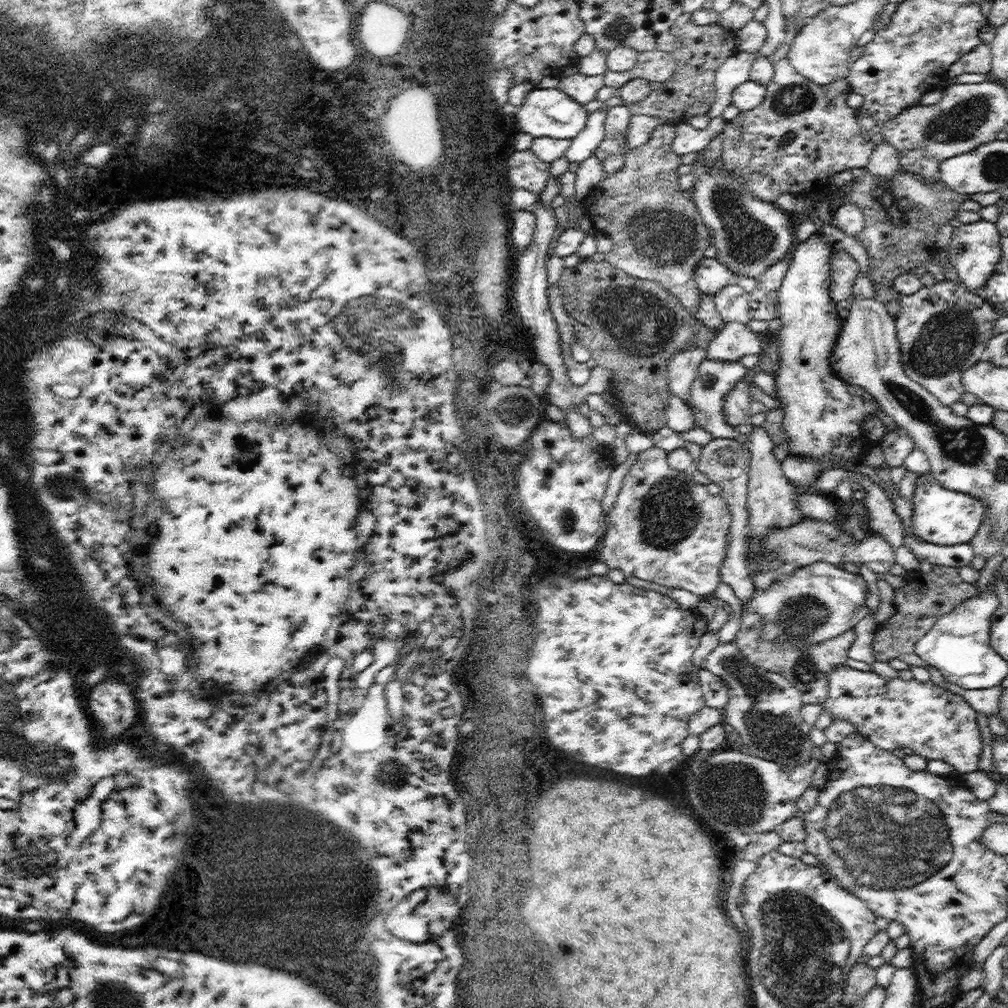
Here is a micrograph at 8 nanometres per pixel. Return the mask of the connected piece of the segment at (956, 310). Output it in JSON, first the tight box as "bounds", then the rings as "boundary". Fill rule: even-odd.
{"bounds":[895,272,1001,406],"boundary":[[[923,272],[919,282],[921,288],[915,294],[901,296],[897,300],[899,310],[895,314],[895,330],[901,346],[903,372],[927,388],[927,392],[931,392],[941,404],[951,406],[953,402],[959,402],[965,392],[961,386],[961,374],[979,362],[987,340],[995,336],[993,328],[1001,316],[995,310],[973,306],[975,294],[969,292],[963,282],[937,282],[929,272]],[[973,322],[977,322],[977,326]]]}

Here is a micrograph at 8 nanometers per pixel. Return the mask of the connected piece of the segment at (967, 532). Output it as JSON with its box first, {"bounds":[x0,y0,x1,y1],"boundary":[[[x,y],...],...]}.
{"bounds":[911,478,989,546],"boundary":[[[935,478],[933,482],[919,486],[913,492],[911,522],[913,522],[915,534],[919,534],[921,540],[927,544],[939,544],[939,546],[969,544],[979,534],[979,528],[987,518],[989,518],[987,504],[963,492],[949,492]]]}

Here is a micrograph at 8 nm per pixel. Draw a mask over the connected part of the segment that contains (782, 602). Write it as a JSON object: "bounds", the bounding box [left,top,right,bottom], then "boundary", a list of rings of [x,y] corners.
{"bounds":[739,562,869,650],"boundary":[[[817,562],[777,578],[767,590],[755,588],[751,598],[741,600],[739,618],[747,614],[755,616],[763,626],[759,638],[767,644],[785,644],[793,650],[805,650],[853,630],[855,624],[869,614],[865,596],[865,582],[861,576]]]}

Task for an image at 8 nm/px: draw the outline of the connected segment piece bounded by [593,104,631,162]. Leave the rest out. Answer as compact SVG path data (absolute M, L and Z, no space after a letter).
M623 104L621 106L613 106L613 108L607 110L605 138L603 138L601 146L593 152L595 158L599 158L599 162L603 162L611 152L621 152L621 148L625 144L625 136L621 136L621 132L627 130L629 118L631 118L631 112Z

